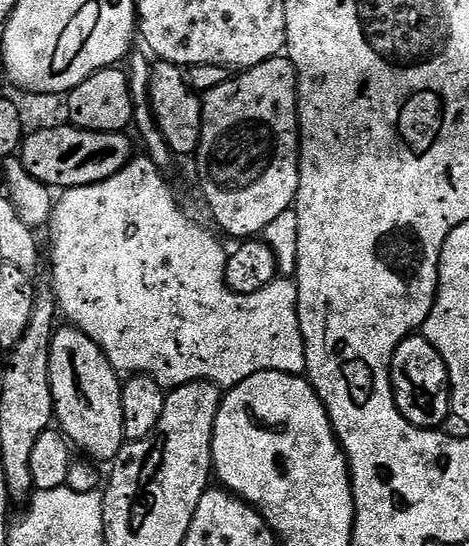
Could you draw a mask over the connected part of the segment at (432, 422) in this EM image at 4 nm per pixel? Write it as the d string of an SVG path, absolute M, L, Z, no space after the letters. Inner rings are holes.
M421 336L406 338L391 357L391 391L405 420L423 430L442 427L442 422L452 417L451 381L445 360L441 360L437 348Z

